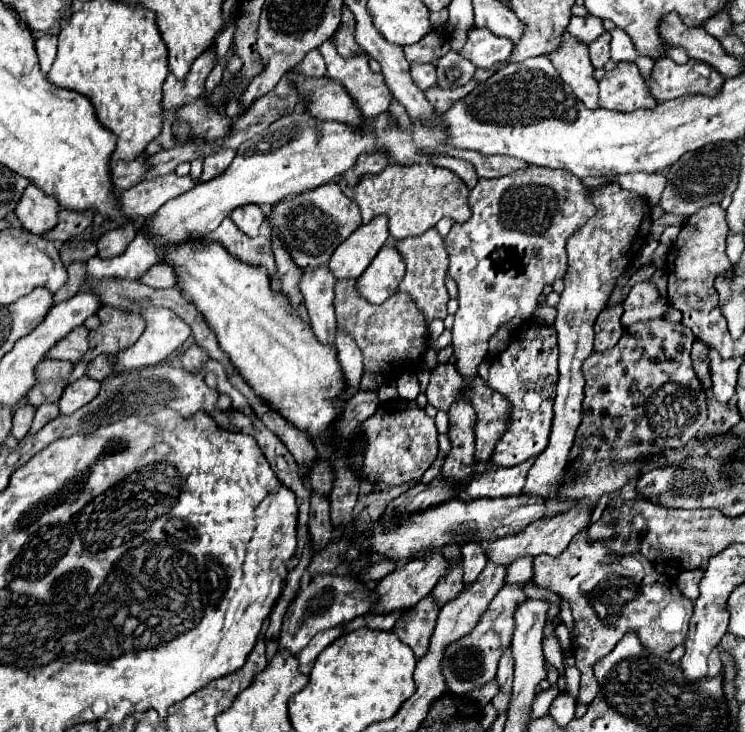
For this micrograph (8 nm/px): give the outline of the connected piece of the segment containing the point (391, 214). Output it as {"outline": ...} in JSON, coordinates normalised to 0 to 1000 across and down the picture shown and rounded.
{"outline":[[[522,223],[511,236],[506,239],[487,239],[482,250],[471,258],[463,250],[458,250],[460,264],[466,269],[477,272],[479,264],[479,277],[485,283],[487,305],[495,305],[506,294],[519,294],[522,296],[522,318],[530,329],[538,329],[544,324],[557,324],[570,318],[573,313],[584,310],[589,299],[603,296],[608,302],[627,302],[630,299],[630,258],[627,253],[603,231],[584,228],[579,223],[557,223],[557,225],[533,225]]]}

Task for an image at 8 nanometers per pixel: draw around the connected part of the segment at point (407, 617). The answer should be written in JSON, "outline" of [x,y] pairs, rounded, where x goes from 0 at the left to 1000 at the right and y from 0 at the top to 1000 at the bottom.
{"outline":[[[573,813],[570,818],[565,818],[565,824],[541,837],[530,851],[528,865],[554,887],[560,900],[565,900],[576,887],[576,873],[581,867],[587,837],[587,824],[579,818],[579,813]]]}

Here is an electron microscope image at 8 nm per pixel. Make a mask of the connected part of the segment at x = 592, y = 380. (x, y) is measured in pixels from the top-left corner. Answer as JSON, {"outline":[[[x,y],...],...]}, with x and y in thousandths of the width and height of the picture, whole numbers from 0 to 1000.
{"outline":[[[877,436],[871,441],[852,441],[852,444],[844,444],[839,449],[839,458],[831,463],[831,469],[817,477],[817,480],[809,480],[809,482],[796,482],[791,485],[791,490],[785,493],[785,548],[783,548],[783,575],[777,581],[777,589],[774,589],[774,600],[772,600],[772,608],[769,608],[769,616],[764,619],[764,635],[761,635],[761,646],[764,643],[780,643],[780,654],[774,657],[758,657],[753,663],[753,676],[758,676],[758,682],[791,682],[791,687],[801,687],[801,682],[812,673],[823,673],[823,671],[831,671],[844,654],[850,654],[858,643],[860,643],[860,627],[866,627],[866,622],[877,622],[879,616],[887,616],[887,611],[917,611],[919,605],[925,605],[938,583],[946,578],[949,572],[949,534],[941,529],[941,523],[936,520],[933,515],[933,507],[928,501],[928,490],[925,490],[925,482],[928,482],[928,471],[933,466],[933,458],[925,447],[919,447],[917,441],[901,441],[895,436]]]}

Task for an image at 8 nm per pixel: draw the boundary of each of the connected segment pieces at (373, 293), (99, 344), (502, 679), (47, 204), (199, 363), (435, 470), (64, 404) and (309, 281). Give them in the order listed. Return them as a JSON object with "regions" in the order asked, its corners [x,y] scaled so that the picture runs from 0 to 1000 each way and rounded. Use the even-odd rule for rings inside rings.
{"regions":[[[[517,335],[493,370],[479,381],[479,395],[495,414],[514,414],[533,398],[541,376],[544,357],[538,346],[528,335]]],[[[138,417],[130,430],[136,436],[136,447],[122,452],[122,458],[119,458],[122,474],[111,493],[125,493],[136,482],[152,485],[162,477],[176,474],[195,449],[195,436],[184,428],[170,430],[170,425],[160,425],[146,417]],[[170,447],[173,447],[176,458],[170,455]]],[[[686,884],[678,889],[678,895],[670,903],[670,917],[664,930],[672,936],[672,944],[686,944],[686,933],[689,933],[689,895],[686,895]]],[[[39,253],[34,258],[34,266],[28,269],[28,277],[23,280],[20,288],[31,310],[50,321],[60,321],[77,307],[77,291],[79,291],[77,272],[60,266],[50,253]]],[[[259,471],[243,485],[243,499],[254,507],[267,507],[278,490],[281,490],[278,482],[272,477],[267,477],[264,471]]],[[[589,616],[587,627],[581,631],[579,638],[568,648],[568,652],[560,660],[577,660],[584,652],[589,650],[592,638],[596,633],[597,622]]],[[[109,515],[101,523],[95,523],[87,531],[85,542],[79,545],[79,561],[82,561],[82,567],[95,567],[103,559],[109,559],[111,553],[117,553],[122,545],[130,542],[133,529],[136,529],[136,523],[128,520],[128,518],[122,518],[122,515]]],[[[426,365],[409,370],[401,395],[409,406],[409,417],[417,433],[417,449],[434,471],[450,471],[450,425],[447,425],[447,389],[450,378],[442,365]]]]}

